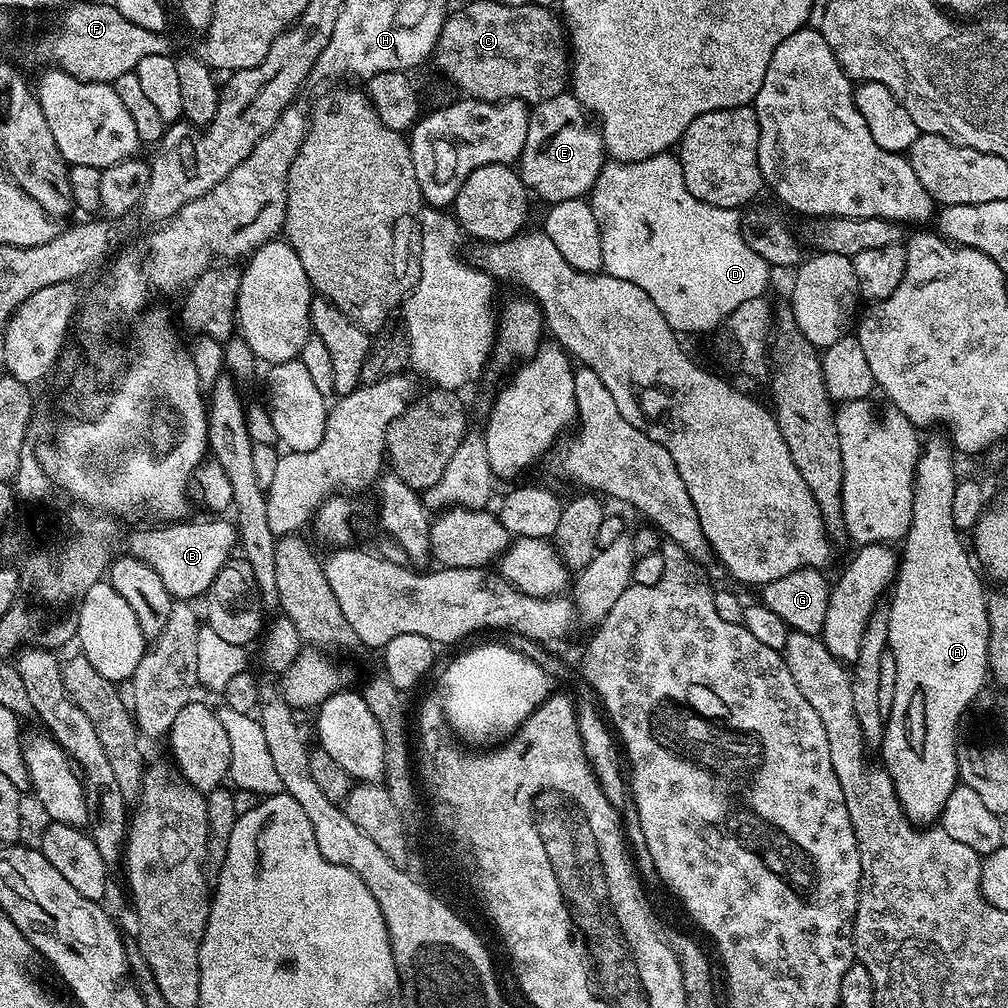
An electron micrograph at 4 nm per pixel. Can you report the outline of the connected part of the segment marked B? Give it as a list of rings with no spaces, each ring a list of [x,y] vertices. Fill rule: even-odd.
[[[185,518],[179,522],[168,522],[163,526],[152,526],[145,532],[136,532],[128,540],[127,551],[146,562],[166,585],[168,593],[180,602],[195,601],[195,596],[203,597],[214,582],[218,570],[227,560],[233,559],[238,544],[238,533],[231,519],[192,520]]]

